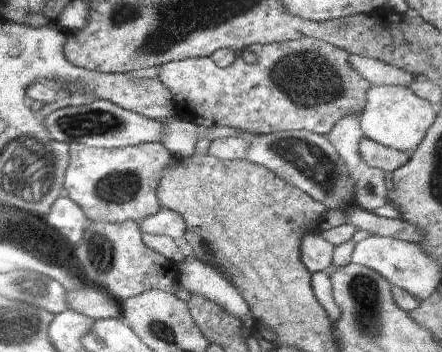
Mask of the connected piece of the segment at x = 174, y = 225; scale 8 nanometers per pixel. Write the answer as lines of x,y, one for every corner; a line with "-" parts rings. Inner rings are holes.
161,208
138,223
139,232
169,236
182,243
186,222
173,210

